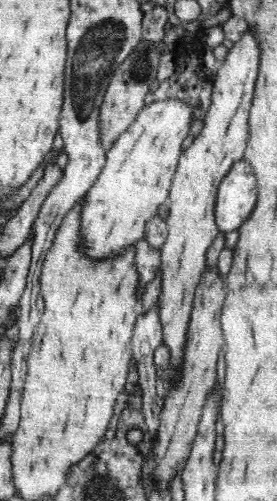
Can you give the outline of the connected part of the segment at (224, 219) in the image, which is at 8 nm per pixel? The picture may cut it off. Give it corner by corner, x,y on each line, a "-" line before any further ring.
244,159
235,161
219,184
215,206
215,220
220,232
238,230
251,214
257,200
257,180

